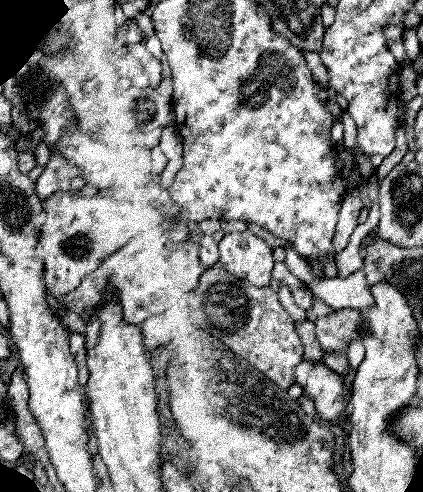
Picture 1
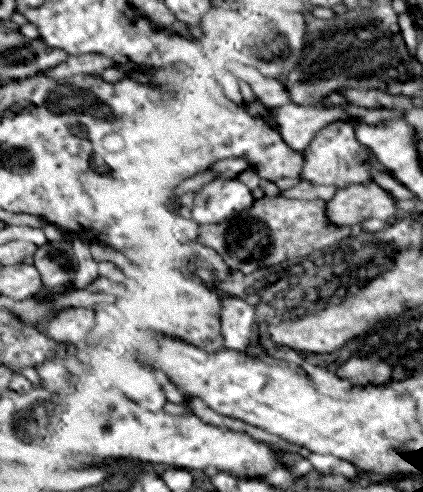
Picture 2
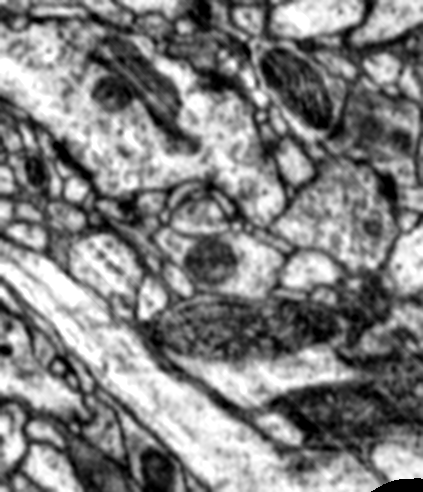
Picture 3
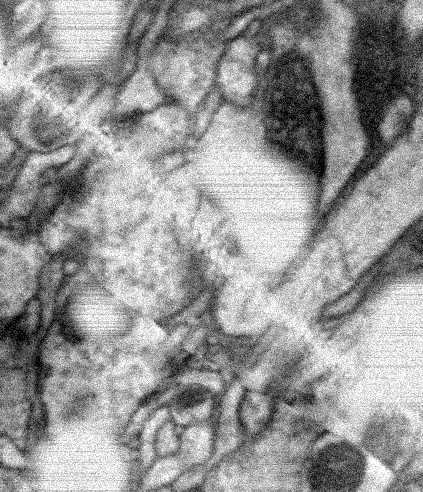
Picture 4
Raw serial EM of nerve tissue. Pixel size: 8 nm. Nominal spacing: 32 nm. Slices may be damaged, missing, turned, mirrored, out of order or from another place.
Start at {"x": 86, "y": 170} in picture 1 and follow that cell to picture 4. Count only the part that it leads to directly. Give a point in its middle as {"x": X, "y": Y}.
{"x": 256, "y": 407}

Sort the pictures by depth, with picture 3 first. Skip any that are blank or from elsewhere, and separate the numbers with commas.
3, 4, 2, 1

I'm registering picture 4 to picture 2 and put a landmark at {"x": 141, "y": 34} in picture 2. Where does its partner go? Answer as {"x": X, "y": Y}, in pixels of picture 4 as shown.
{"x": 4, "y": 200}

